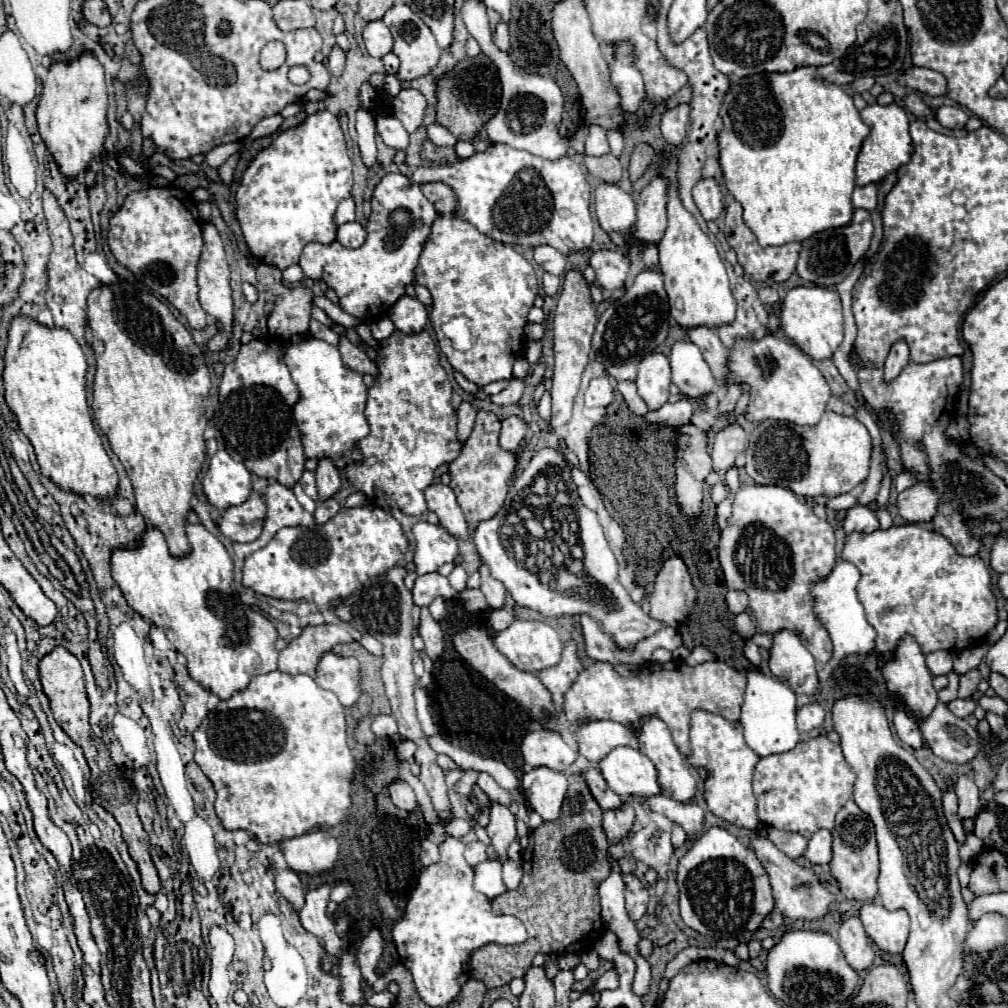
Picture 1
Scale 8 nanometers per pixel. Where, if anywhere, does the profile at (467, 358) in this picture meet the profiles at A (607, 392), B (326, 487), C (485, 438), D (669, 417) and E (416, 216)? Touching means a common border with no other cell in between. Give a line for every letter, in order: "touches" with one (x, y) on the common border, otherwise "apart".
A: apart
B: apart
C: apart
D: apart
E: touches (430, 229)

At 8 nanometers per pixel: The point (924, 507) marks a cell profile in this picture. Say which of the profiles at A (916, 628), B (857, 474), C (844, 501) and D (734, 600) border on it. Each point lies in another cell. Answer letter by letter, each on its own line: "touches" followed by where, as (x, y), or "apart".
A: touches (914, 522)
B: apart
C: apart
D: apart

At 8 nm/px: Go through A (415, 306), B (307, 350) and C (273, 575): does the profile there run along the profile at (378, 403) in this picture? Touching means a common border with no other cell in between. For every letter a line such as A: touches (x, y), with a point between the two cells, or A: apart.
A: touches (407, 333)
B: touches (364, 436)
C: touches (379, 506)

